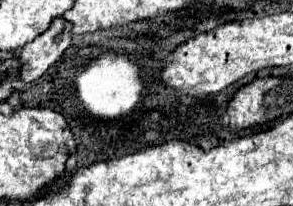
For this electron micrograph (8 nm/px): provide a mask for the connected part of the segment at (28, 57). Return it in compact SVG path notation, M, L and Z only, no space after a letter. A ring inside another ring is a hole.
M65 21L65 29L57 31L57 29L47 29L41 37L37 37L35 41L27 43L21 49L21 79L23 81L35 81L39 79L63 53L65 49L71 45L73 39L73 31L71 23Z

